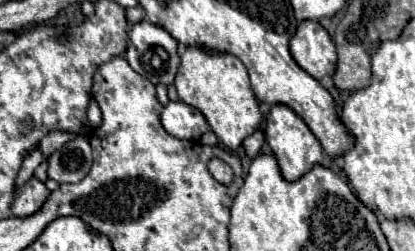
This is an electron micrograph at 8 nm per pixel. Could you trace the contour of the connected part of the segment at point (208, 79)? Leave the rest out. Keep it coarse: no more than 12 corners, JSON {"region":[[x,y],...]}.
{"region":[[188,46],[174,84],[230,150],[262,122],[244,64]]}

